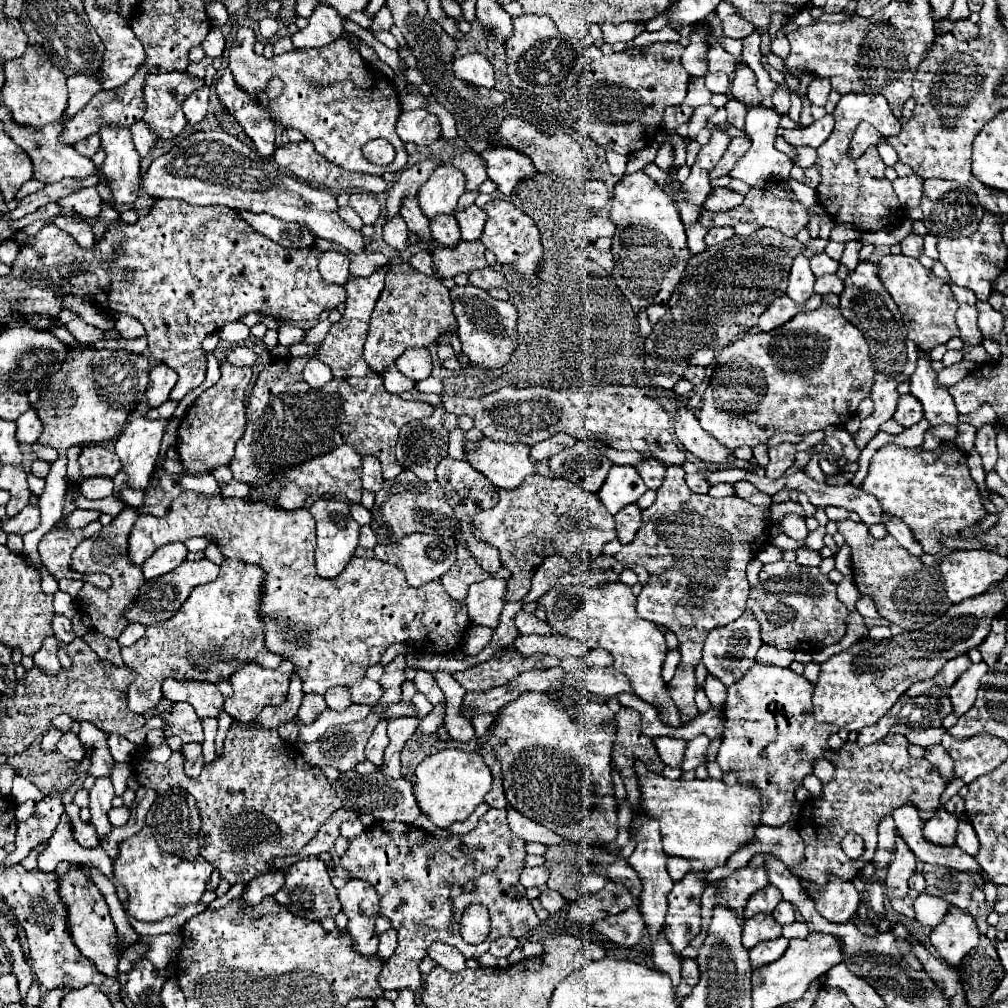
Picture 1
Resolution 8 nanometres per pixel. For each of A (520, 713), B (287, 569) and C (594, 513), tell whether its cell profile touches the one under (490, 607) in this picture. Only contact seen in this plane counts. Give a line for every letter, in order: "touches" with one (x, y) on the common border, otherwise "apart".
A: apart
B: touches (468, 614)
C: touches (506, 590)

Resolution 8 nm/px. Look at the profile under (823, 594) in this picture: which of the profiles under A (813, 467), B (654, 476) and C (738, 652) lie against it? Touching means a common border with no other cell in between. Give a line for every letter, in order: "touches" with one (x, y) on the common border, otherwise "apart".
A: apart
B: apart
C: touches (758, 622)

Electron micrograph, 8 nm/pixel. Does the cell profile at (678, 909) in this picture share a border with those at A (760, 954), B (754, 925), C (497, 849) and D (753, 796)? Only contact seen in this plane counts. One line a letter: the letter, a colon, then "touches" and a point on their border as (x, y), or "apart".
A: apart
B: apart
C: apart
D: touches (699, 870)

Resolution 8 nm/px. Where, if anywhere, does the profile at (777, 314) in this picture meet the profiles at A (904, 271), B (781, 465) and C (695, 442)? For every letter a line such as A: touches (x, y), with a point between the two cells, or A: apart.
A: apart
B: apart
C: apart

